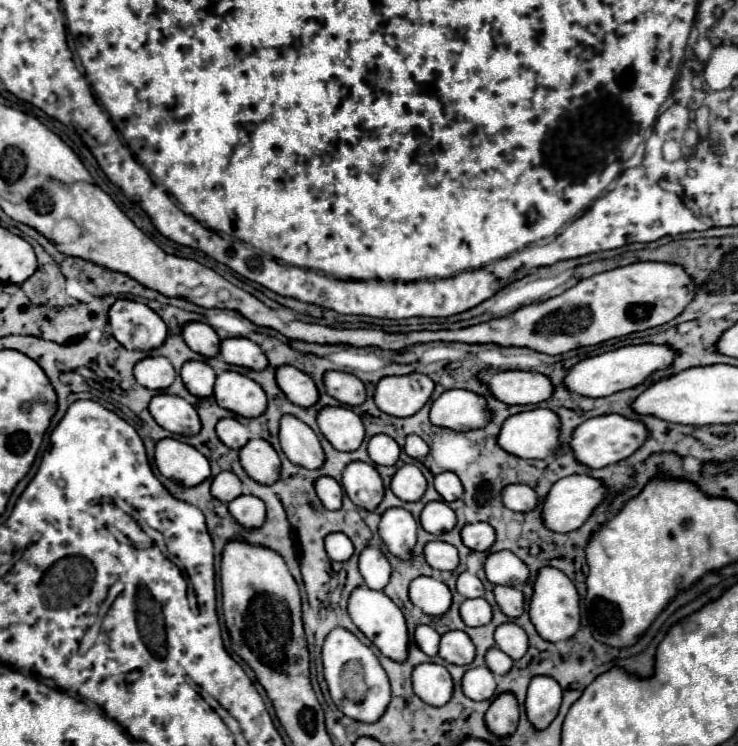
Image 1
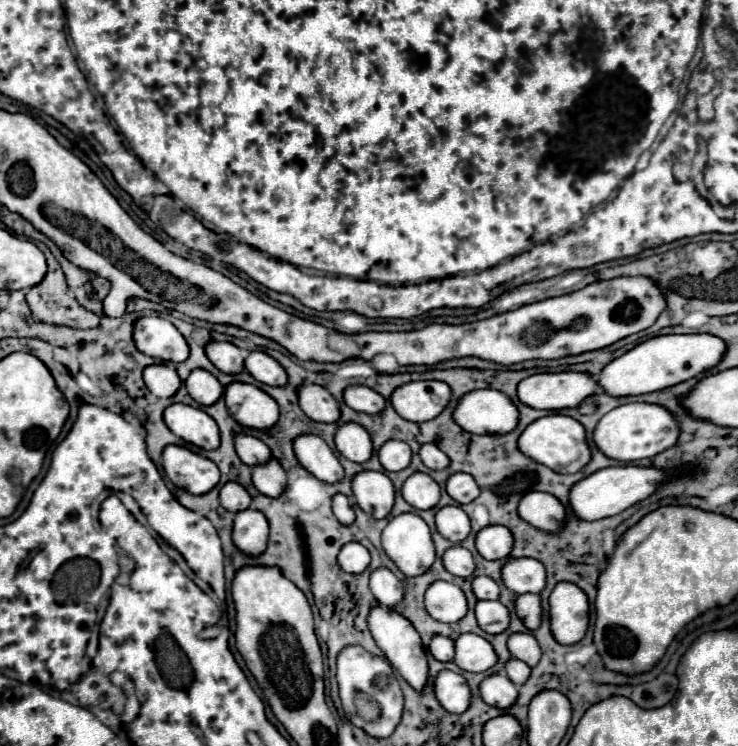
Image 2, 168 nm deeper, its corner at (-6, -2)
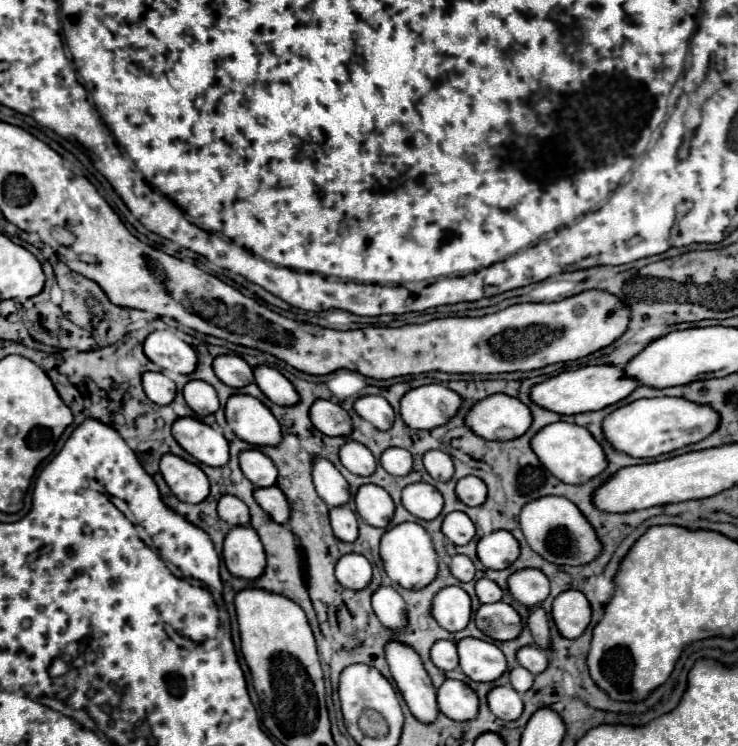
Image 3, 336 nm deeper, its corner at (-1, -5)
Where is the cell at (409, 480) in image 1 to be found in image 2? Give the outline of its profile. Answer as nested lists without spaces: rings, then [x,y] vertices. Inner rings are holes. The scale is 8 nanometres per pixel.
[[[412,473],[402,485],[402,497],[414,509],[432,509],[440,501],[440,487],[428,473]]]

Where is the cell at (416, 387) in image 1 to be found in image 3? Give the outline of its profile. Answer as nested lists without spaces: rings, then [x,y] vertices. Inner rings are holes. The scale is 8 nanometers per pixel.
[[[443,384],[419,386],[401,398],[401,418],[409,428],[431,430],[447,424],[461,402],[461,396]]]

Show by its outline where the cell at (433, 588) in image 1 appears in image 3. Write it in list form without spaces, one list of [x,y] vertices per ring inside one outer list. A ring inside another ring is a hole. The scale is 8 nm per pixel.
[[[447,586],[433,598],[431,612],[447,632],[461,632],[471,620],[471,598],[461,586]]]

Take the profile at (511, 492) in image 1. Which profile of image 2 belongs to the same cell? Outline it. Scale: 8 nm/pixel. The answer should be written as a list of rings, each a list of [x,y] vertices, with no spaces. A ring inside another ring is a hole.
[[[530,491],[518,503],[518,515],[540,531],[560,531],[564,523],[564,505],[550,493]]]

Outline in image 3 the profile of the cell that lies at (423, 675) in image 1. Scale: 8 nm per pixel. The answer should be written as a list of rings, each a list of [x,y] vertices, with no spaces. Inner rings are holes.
[[[445,680],[445,684],[437,690],[437,702],[439,710],[457,722],[473,720],[479,714],[477,694],[461,680]]]

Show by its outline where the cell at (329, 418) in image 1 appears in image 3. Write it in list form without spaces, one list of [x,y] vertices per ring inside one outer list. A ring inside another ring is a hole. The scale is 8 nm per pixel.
[[[353,440],[341,448],[341,464],[357,476],[371,476],[377,468],[377,460],[373,458],[373,454],[365,450],[363,444]]]

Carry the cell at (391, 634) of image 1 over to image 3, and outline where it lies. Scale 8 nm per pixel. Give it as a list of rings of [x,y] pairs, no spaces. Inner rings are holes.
[[[389,642],[385,650],[391,674],[411,714],[423,724],[435,722],[439,714],[437,690],[431,684],[431,678],[425,672],[417,652],[409,650],[409,646],[401,646],[401,642]]]

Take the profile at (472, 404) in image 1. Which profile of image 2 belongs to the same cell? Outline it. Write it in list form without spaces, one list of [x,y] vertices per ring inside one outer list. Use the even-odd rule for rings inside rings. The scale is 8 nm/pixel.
[[[496,389],[466,393],[452,413],[454,421],[468,433],[510,433],[518,423],[518,409]]]

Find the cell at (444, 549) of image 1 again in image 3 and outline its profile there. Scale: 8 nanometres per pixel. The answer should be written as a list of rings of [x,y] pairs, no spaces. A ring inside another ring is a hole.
[[[453,556],[451,574],[461,582],[471,582],[475,576],[475,566],[467,556]]]

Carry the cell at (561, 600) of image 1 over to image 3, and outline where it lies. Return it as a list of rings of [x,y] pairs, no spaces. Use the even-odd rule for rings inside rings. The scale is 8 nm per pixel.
[[[567,590],[553,600],[553,620],[565,638],[579,638],[591,622],[591,606],[583,592]]]

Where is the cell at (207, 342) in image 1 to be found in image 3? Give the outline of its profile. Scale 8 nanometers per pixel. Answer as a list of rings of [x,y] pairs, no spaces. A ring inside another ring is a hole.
[[[217,356],[213,362],[213,370],[221,382],[231,388],[243,388],[253,380],[253,368],[241,356]]]

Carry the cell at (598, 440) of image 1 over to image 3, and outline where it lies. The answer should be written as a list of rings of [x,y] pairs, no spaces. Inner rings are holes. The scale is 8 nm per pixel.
[[[675,396],[635,400],[611,412],[603,422],[605,436],[613,444],[613,448],[633,458],[657,458],[659,454],[667,454],[677,448],[695,444],[711,436],[717,430],[717,426],[719,426],[719,414],[711,406],[695,404]]]

